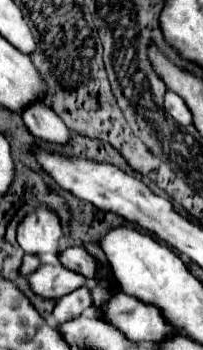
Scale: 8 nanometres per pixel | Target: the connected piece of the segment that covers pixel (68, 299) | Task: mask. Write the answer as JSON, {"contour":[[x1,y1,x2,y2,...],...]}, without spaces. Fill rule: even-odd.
{"contour":[[87,287,77,289,75,293,69,293,65,297,61,297,55,303,55,309,51,313,51,317,55,319,57,325,61,325,61,321,71,321,73,317,79,317,87,307,91,307,91,293]]}

